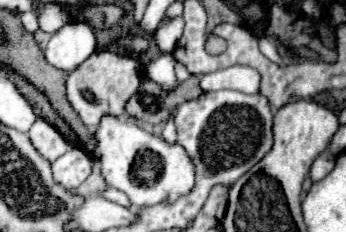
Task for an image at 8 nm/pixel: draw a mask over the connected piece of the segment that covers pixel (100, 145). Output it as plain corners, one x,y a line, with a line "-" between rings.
104,115
94,137
96,149
92,155
102,163
104,181
126,193
130,203
136,207
174,203
176,199
188,195
196,185
196,165
186,149
142,129
134,117

